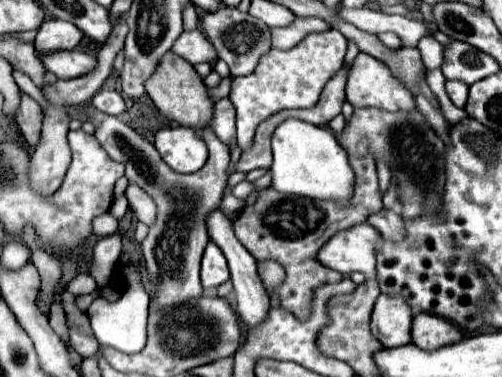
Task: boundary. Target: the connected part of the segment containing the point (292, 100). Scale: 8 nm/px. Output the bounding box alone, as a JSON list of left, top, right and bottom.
[229,29,347,151]

